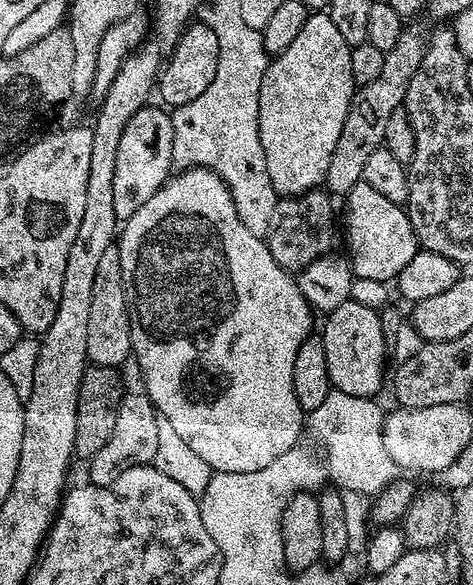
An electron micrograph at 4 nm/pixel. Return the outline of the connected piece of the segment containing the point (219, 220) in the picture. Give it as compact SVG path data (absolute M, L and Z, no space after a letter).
M204 167L181 170L175 177L169 178L167 184L158 193L154 193L146 205L142 205L142 209L134 213L134 217L127 219L119 232L118 246L128 298L132 354L134 363L140 366L140 371L144 374L143 390L156 406L157 412L166 417L170 425L174 425L175 432L190 445L190 449L198 453L212 467L213 472L250 473L254 469L270 465L270 461L278 461L282 453L297 446L301 442L299 439L304 431L304 423L306 427L306 412L298 405L298 397L294 397L294 357L302 341L313 334L314 312L306 297L302 297L300 284L293 272L282 269L278 261L274 261L267 242L261 236L250 233L250 229L238 221L238 213L226 184L213 171L207 171Z

